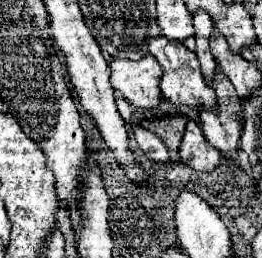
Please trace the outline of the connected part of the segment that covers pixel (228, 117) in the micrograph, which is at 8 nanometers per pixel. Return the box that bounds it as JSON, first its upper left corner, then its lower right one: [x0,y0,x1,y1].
[200,69,242,159]

